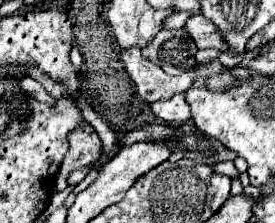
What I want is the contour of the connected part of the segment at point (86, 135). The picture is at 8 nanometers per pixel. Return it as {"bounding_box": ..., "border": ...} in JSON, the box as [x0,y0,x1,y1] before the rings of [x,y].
{"bounding_box":[55,125,101,191],"border":[[[83,125],[81,129],[75,129],[69,133],[69,153],[57,173],[57,181],[55,181],[55,191],[63,191],[67,189],[67,177],[71,171],[81,169],[85,165],[93,165],[99,155],[101,155],[101,139],[97,135],[97,131],[91,125]]]}

